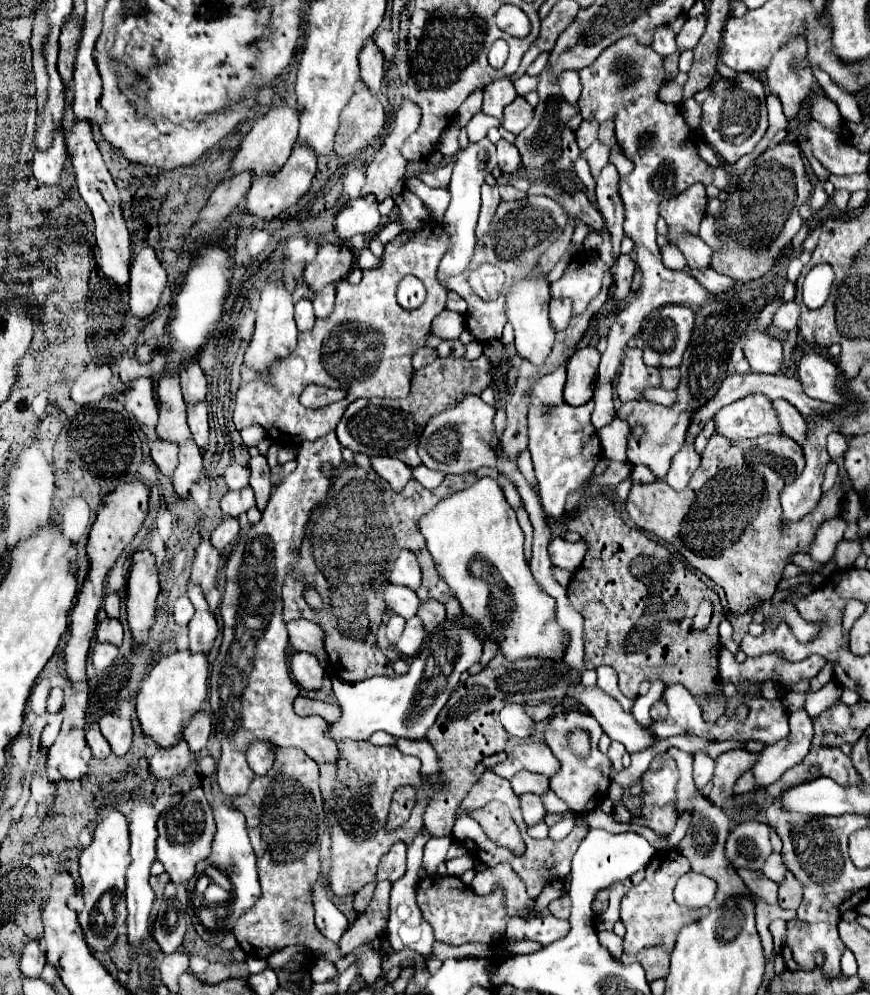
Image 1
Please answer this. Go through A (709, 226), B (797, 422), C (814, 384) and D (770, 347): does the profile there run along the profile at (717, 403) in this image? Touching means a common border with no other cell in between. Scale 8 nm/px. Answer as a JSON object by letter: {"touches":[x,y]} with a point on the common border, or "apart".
{"A":"apart","B":{"touches":[793,406]},"C":{"touches":[810,396]},"D":{"touches":[767,373]}}

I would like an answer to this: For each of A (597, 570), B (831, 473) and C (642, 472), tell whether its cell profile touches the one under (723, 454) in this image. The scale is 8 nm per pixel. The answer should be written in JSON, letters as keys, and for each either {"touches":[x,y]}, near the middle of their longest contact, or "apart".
{"A":{"touches":[675,553]},"B":{"touches":[831,487]},"C":{"touches":[644,482]}}

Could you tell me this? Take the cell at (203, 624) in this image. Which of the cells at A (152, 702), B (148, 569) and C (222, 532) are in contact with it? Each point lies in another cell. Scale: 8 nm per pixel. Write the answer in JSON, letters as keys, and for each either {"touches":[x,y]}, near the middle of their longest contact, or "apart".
{"A":{"touches":[197,651]},"B":"apart","C":"apart"}

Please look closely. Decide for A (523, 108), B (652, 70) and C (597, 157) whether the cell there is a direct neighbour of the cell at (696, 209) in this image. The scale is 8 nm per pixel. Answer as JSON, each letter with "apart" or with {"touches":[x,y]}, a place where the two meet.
{"A":"apart","B":{"touches":[677,194]},"C":"apart"}

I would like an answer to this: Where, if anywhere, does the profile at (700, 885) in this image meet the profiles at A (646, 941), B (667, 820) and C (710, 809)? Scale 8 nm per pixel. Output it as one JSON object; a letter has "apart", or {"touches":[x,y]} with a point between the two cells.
{"A":{"touches":[682,904]},"B":"apart","C":{"touches":[711,878]}}

